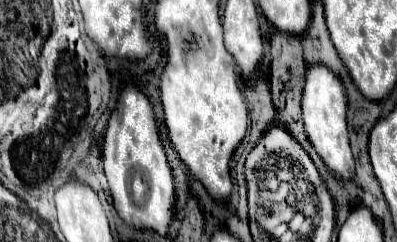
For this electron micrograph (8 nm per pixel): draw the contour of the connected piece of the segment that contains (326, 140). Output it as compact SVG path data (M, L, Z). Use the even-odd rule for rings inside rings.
M309 66L307 80L303 90L303 122L305 132L315 146L321 160L331 172L341 174L343 178L355 176L355 160L349 148L349 130L347 130L347 96L341 80L327 70L327 66Z

